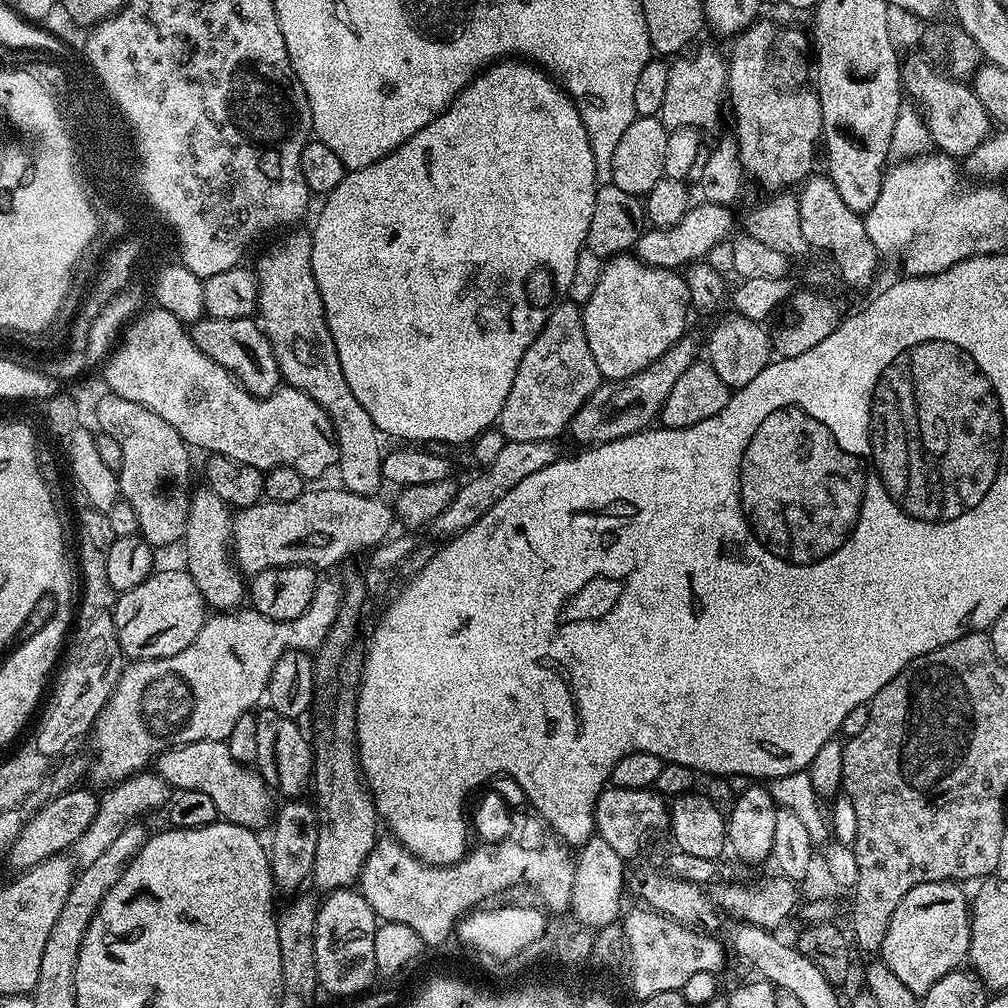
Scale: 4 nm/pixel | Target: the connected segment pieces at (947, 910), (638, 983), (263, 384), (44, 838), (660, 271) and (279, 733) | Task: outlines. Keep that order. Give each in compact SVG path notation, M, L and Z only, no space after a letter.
M943 880L942 882L926 882L922 886L914 886L902 902L898 902L898 910L890 918L886 926L884 941L879 950L884 964L894 970L894 975L907 986L909 990L917 994L923 994L938 982L948 972L955 972L968 959L968 947L970 946L970 926L972 925L972 913L970 911L969 893L964 893L959 883Z
M639 907L633 912L625 911L622 916L626 939L630 944L630 958L632 959L626 976L628 980L632 979L632 992L636 998L648 1000L654 994L679 992L687 989L687 984L695 976L700 976L703 972L716 972L723 966L726 948L724 944L722 946L715 940L715 935L704 930L697 930L695 927L688 927L686 924L680 924L678 921L656 912L653 908Z
M201 318L191 325L192 341L202 354L214 358L231 372L251 396L269 396L281 387L282 377L276 355L264 329L252 318Z
M78 786L44 800L39 805L40 809L33 816L31 814L25 819L21 832L6 853L10 867L16 868L15 870L33 868L38 862L48 860L51 856L61 855L76 844L78 838L86 832L86 827L90 826L97 816L99 805L99 795L84 787Z
M635 254L611 257L594 294L582 306L586 342L590 342L590 354L598 362L601 377L630 378L662 358L685 335L691 303L687 282L679 271L644 264Z
M265 707L264 712L255 713L258 726L258 758L255 769L260 773L264 783L273 793L284 798L300 798L309 791L312 783L312 758L314 744L308 736L299 728L296 720L286 718L286 714L278 714L270 707Z

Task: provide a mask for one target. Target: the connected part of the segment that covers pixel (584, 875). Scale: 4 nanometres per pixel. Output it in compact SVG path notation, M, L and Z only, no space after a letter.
M593 834L578 850L574 882L572 882L569 909L578 924L593 930L600 929L619 919L622 912L625 859L607 845L601 836Z

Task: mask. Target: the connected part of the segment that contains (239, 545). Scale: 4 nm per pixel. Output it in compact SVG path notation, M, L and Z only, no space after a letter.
M343 486L305 490L294 502L274 502L267 498L249 508L241 508L232 521L230 551L241 573L257 576L268 568L304 564L323 570L343 562L347 556L367 553L389 539L393 531L394 508L379 495L354 494Z

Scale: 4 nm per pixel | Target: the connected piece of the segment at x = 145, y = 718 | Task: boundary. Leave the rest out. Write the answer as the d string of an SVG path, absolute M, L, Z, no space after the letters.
M321 579L310 606L306 606L298 618L271 620L251 606L243 610L220 610L212 614L216 616L209 615L205 619L202 630L198 630L198 638L194 638L186 650L178 650L178 654L170 654L170 658L129 663L90 733L92 748L96 751L96 760L94 756L90 764L90 780L103 786L115 786L137 772L145 771L171 748L203 740L227 741L238 718L249 715L257 707L255 704L265 699L268 679L278 658L290 648L312 654L322 646L326 634L330 634L330 626L334 626L338 618L341 599L342 584Z

